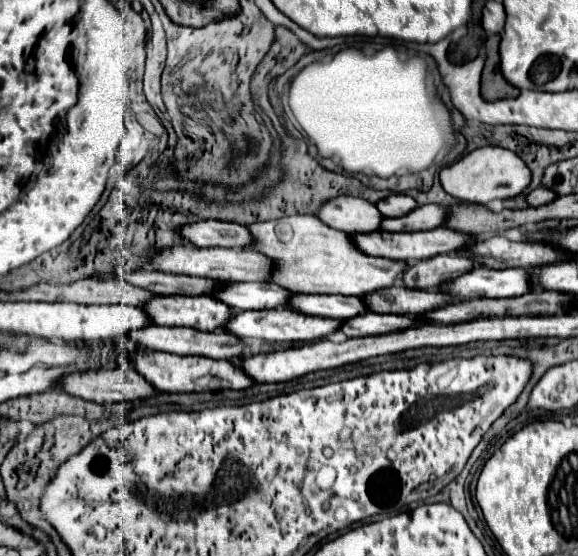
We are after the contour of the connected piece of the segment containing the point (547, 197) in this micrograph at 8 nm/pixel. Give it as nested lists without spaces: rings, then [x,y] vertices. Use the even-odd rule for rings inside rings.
[[[538,187],[538,189],[534,189],[534,191],[526,197],[526,201],[528,201],[532,207],[540,207],[540,205],[552,203],[556,197],[558,197],[558,195],[556,195],[554,191],[550,191],[550,189],[546,189],[546,187]]]

